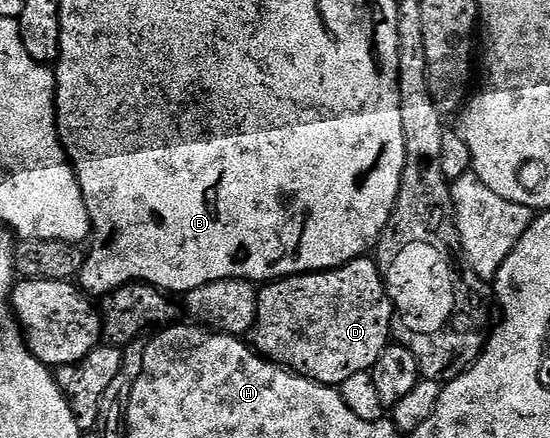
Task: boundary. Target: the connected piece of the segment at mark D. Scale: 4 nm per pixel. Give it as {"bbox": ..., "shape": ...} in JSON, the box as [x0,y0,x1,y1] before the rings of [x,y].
{"bbox":[248,257,396,385],"shape":[[[370,257],[353,259],[333,271],[316,271],[308,275],[289,275],[287,279],[273,280],[258,292],[258,316],[248,339],[255,351],[272,363],[305,375],[317,383],[340,385],[356,373],[370,371],[392,343],[390,326],[396,323],[394,304],[386,292],[384,271]]]}

